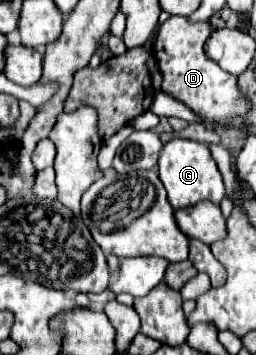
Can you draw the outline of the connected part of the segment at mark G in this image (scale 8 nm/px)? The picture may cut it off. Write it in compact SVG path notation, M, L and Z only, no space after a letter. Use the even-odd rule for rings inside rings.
M190 139L168 141L158 159L158 175L168 191L168 201L174 209L184 209L204 199L218 205L226 195L222 175L216 167L216 161L210 155L210 149L198 141L190 141Z

